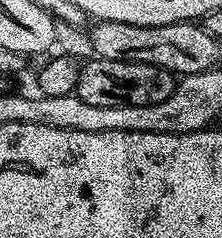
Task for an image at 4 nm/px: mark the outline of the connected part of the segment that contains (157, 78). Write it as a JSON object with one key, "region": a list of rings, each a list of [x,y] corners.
{"region":[[[91,58],[79,65],[74,95],[90,106],[154,106],[154,102],[162,102],[174,94],[176,82],[173,72],[162,66],[150,66],[150,62],[110,62]]]}

